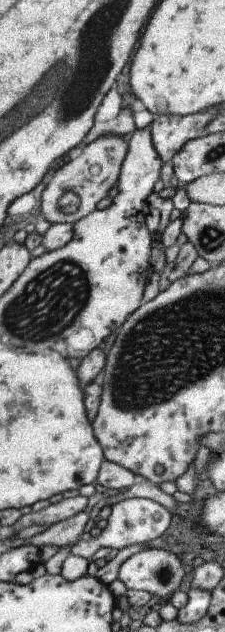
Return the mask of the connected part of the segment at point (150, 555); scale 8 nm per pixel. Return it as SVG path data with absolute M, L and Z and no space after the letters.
M155 547L129 556L118 571L127 590L145 590L159 597L181 589L184 575L182 561L174 553Z

